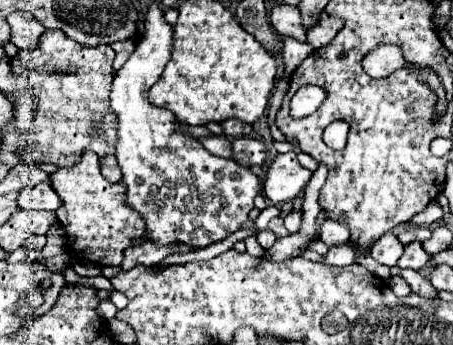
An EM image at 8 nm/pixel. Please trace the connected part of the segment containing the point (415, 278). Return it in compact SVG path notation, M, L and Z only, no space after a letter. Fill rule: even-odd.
M401 270L401 276L407 280L411 290L423 298L437 298L437 290L431 286L431 282L421 276L417 270Z

